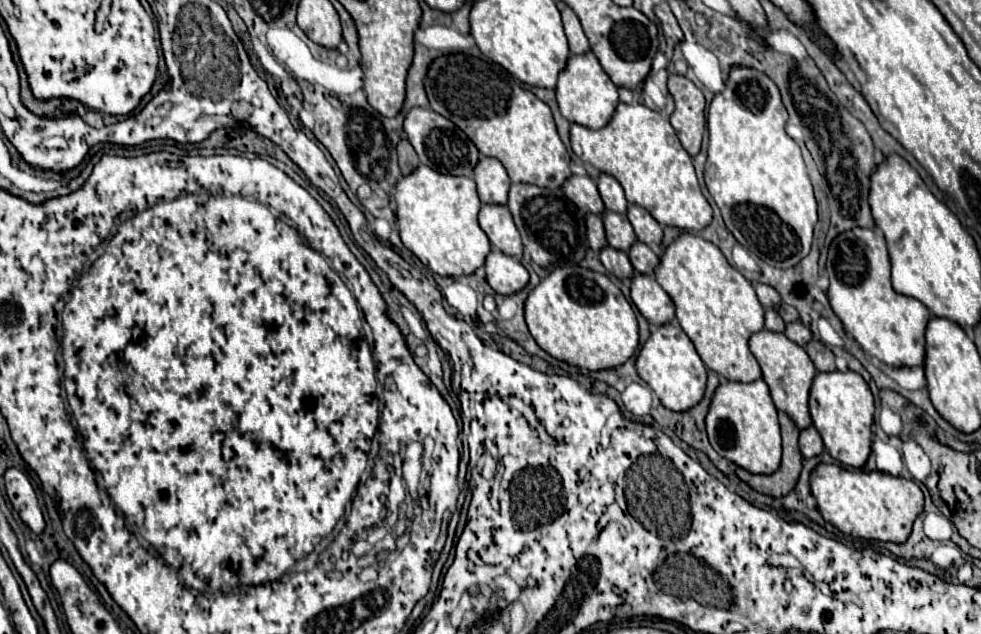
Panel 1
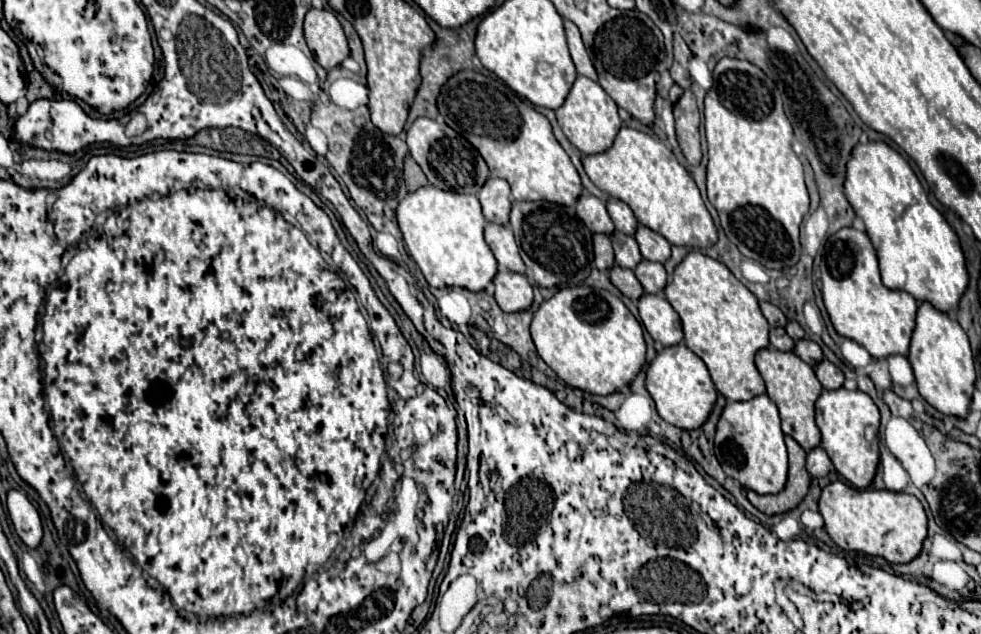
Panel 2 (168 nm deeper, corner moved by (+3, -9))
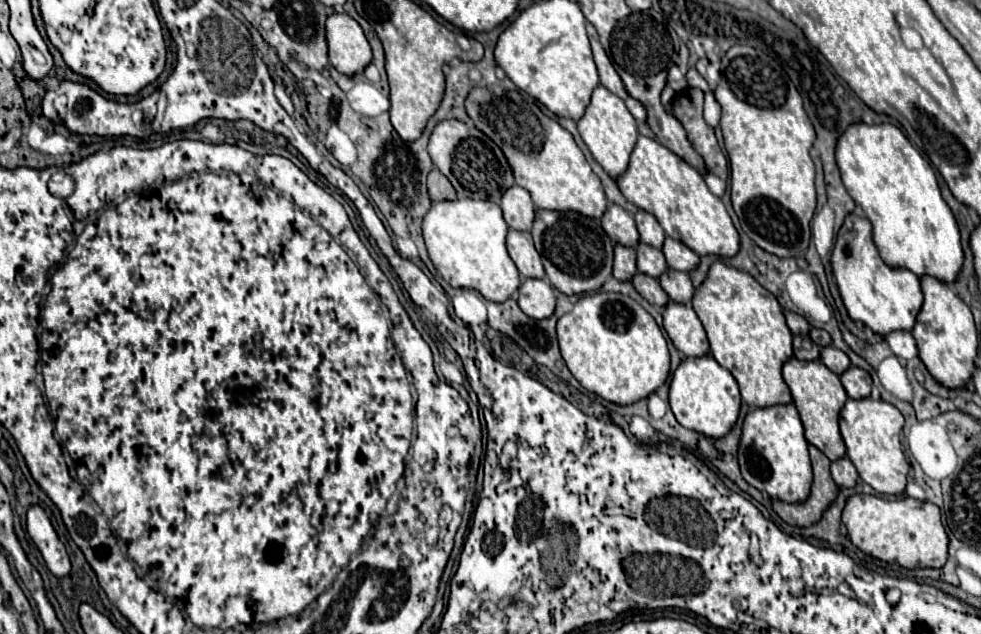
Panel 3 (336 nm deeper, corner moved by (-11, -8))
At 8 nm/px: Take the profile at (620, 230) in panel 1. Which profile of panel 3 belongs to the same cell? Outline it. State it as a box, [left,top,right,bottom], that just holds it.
[637,243,667,279]

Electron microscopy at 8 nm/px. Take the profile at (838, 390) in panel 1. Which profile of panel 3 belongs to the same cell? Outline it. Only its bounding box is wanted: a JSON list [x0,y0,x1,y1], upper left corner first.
[841,399,909,495]

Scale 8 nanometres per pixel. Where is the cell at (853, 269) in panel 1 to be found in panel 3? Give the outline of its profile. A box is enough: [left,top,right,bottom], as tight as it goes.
[831,213,923,335]

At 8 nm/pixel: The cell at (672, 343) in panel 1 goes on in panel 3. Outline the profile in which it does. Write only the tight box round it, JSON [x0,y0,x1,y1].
[669,355,741,437]

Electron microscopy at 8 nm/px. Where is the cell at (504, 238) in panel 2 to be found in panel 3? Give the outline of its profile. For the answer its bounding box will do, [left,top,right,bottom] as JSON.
[507,229,545,279]

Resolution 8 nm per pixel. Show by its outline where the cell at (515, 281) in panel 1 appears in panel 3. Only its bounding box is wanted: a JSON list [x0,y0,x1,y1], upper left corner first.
[519,279,555,319]

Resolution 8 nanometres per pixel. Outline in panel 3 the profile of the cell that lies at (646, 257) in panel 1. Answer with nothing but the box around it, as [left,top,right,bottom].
[659,269,695,305]

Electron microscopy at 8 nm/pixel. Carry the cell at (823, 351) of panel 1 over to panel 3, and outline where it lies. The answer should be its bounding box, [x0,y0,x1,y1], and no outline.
[841,367,873,399]

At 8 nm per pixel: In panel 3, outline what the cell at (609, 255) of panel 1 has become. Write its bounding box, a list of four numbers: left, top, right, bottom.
[631,273,671,309]

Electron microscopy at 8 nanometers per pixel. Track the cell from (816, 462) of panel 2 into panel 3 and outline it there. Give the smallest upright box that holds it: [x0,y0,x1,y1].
[831,457,857,487]

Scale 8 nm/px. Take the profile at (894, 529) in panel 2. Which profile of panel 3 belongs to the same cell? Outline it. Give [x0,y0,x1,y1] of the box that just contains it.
[843,495,949,569]

